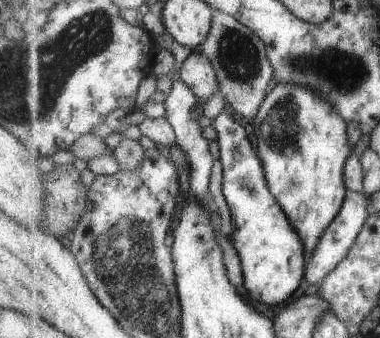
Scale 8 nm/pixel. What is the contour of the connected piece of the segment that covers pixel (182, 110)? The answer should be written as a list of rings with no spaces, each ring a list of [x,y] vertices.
[[[175,71],[174,86],[170,93],[167,95],[165,107],[167,107],[167,119],[171,122],[171,125],[175,128],[177,141],[181,145],[181,151],[187,157],[187,161],[191,163],[191,191],[192,195],[195,195],[195,199],[201,199],[201,203],[205,206],[212,206],[211,191],[209,191],[209,185],[211,185],[211,171],[213,171],[213,155],[209,151],[209,139],[205,137],[204,129],[199,126],[199,123],[195,121],[195,117],[192,115],[194,107],[199,106],[199,99],[193,93],[193,89],[183,81],[180,75],[180,71]]]

